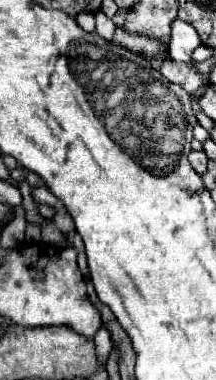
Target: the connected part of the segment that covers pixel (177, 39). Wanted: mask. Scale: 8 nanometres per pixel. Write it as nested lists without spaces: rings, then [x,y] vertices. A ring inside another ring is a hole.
[[[176,19],[176,23],[172,23],[172,43],[168,47],[170,59],[184,61],[184,63],[194,63],[190,55],[198,45],[200,45],[200,37],[198,37],[196,29],[192,25],[182,23],[180,19]]]

